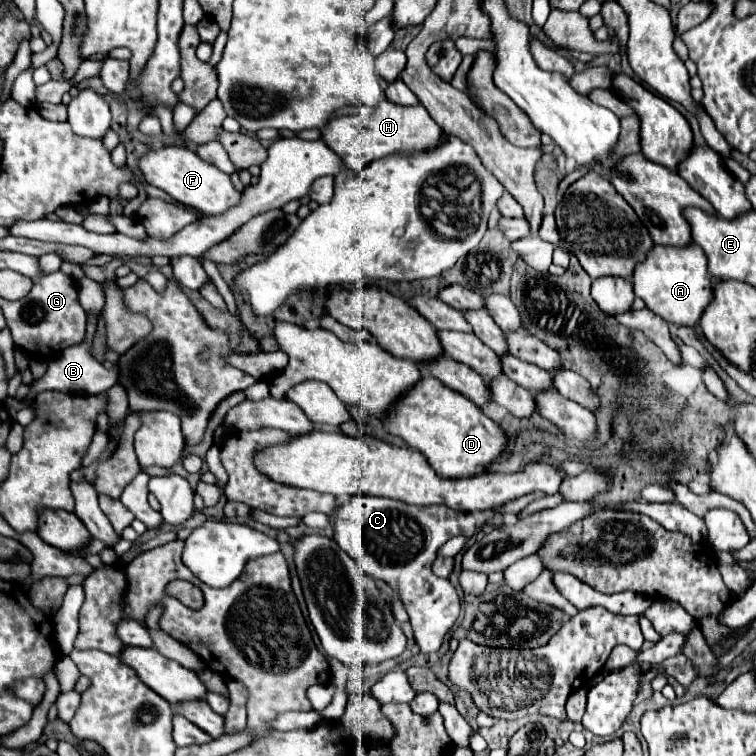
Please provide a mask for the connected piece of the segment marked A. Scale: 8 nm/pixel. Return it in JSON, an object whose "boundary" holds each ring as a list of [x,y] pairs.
{"boundary":[[[695,242],[681,248],[653,244],[653,248],[647,252],[647,258],[633,270],[633,286],[635,296],[639,296],[653,314],[677,326],[693,326],[713,298],[713,282],[707,272],[707,258]]]}

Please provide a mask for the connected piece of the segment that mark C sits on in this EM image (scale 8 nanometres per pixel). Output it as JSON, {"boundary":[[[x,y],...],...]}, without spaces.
{"boundary":[[[353,496],[347,504],[339,506],[335,512],[335,542],[339,544],[339,548],[343,552],[347,552],[361,568],[361,572],[373,580],[383,580],[387,582],[393,592],[399,596],[399,600],[403,602],[409,620],[411,620],[411,628],[413,628],[413,636],[415,642],[419,646],[421,652],[437,652],[443,644],[445,634],[453,628],[455,620],[459,618],[461,612],[461,600],[459,594],[455,590],[455,586],[451,586],[449,580],[437,578],[431,570],[433,560],[437,558],[439,548],[453,536],[465,534],[471,536],[475,534],[475,516],[471,512],[459,512],[453,510],[449,506],[411,506],[405,504],[401,500],[393,500],[393,498],[383,498],[383,496]]]}

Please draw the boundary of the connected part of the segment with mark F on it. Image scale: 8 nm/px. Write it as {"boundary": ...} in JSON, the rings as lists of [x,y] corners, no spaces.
{"boundary":[[[163,146],[157,150],[149,150],[139,158],[139,170],[143,174],[143,180],[155,188],[161,188],[167,192],[173,200],[195,208],[203,216],[217,216],[223,214],[227,208],[235,206],[241,198],[241,194],[233,188],[227,174],[223,174],[213,164],[201,160],[193,150],[187,146]]]}

